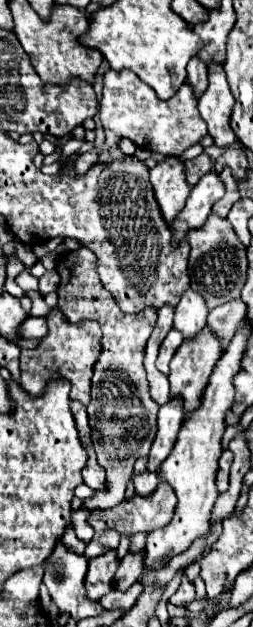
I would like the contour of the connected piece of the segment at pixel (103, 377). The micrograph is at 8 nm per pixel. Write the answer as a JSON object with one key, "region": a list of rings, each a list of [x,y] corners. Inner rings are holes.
{"region":[[[83,246],[61,256],[55,268],[61,276],[57,288],[57,306],[69,320],[97,320],[103,330],[101,354],[93,370],[91,402],[87,406],[87,414],[97,460],[107,472],[107,488],[97,490],[91,498],[83,500],[83,508],[111,508],[123,502],[127,482],[133,476],[133,464],[137,458],[149,454],[157,430],[155,420],[159,404],[149,396],[149,382],[143,370],[143,350],[157,322],[157,310],[149,308],[141,314],[121,314],[117,302],[113,302],[113,296],[101,284],[95,266],[95,256]]]}

